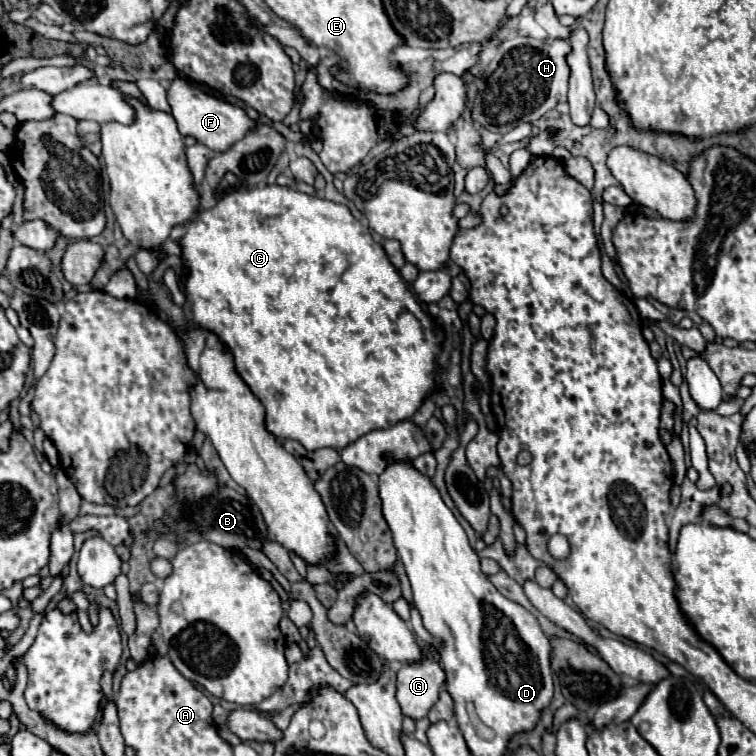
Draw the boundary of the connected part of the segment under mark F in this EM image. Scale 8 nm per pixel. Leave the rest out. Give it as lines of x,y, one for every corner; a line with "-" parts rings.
175,77
171,83
171,89
167,91
167,101
171,105
171,113
177,121
179,133
181,135
191,135
195,137
199,143
207,145
213,151
225,151
229,149
233,143
241,141
241,137
245,137
245,133
249,133
249,129
257,127
257,121
251,119
245,109
231,105
227,101
221,101
213,95
207,95
205,91
189,85
185,79

